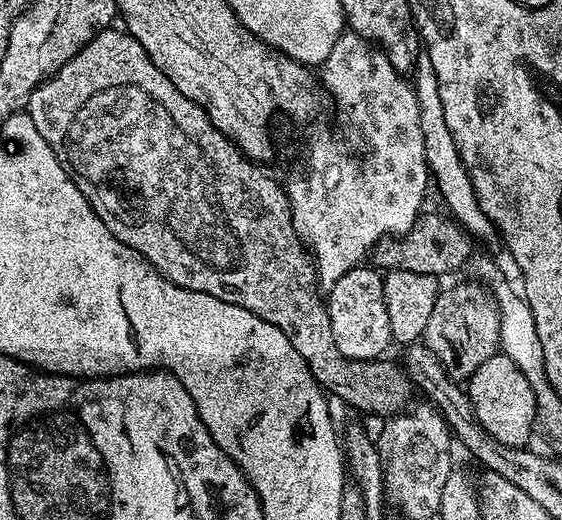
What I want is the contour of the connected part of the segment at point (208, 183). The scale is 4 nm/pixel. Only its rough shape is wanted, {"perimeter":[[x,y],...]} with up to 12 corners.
{"perimeter":[[126,30],[27,100],[118,240],[277,326],[390,418],[396,361],[340,356],[284,185]]}

